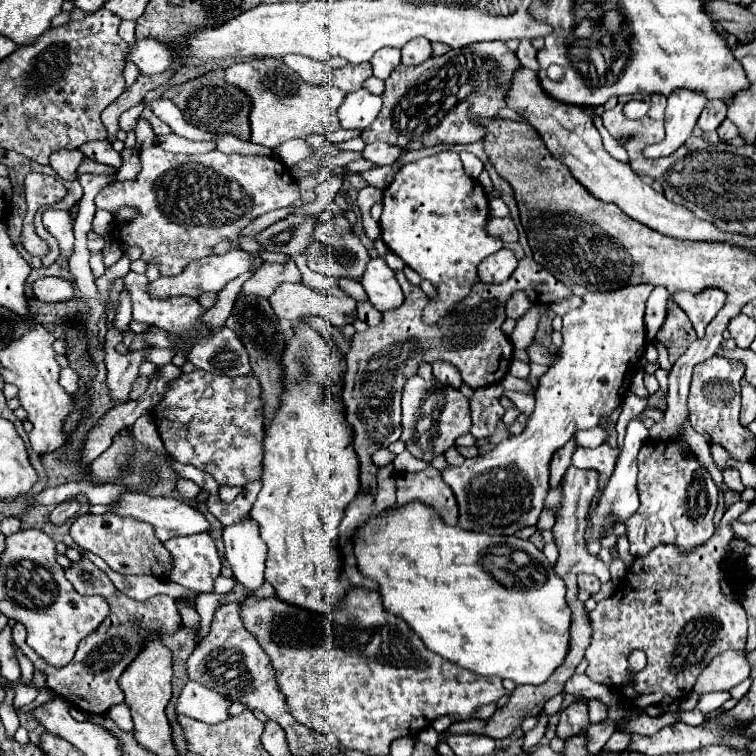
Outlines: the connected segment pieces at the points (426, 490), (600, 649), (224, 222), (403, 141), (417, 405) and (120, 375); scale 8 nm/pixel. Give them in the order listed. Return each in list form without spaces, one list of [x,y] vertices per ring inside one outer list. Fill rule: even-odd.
[[[428,466],[422,472],[396,474],[396,492],[398,492],[396,506],[402,508],[410,502],[422,502],[434,508],[448,526],[456,526],[458,522],[456,498],[434,466]]]
[[[734,502],[726,508],[716,534],[710,538],[706,546],[700,546],[692,554],[682,554],[672,544],[656,546],[650,554],[644,558],[636,558],[632,566],[626,572],[626,578],[618,586],[618,590],[596,604],[596,608],[588,614],[592,624],[592,638],[590,646],[586,650],[586,660],[590,662],[586,674],[600,684],[614,686],[620,694],[624,706],[646,710],[650,706],[660,706],[664,696],[686,696],[694,684],[698,674],[710,664],[712,656],[730,650],[730,648],[744,648],[746,644],[746,612],[740,604],[730,602],[722,590],[720,590],[720,562],[726,558],[726,546],[734,538],[734,532],[730,528],[732,520],[738,520],[744,510],[748,510],[750,502]],[[634,650],[642,650],[648,656],[648,664],[636,672],[630,674],[628,668],[628,656]]]
[[[150,146],[140,150],[140,172],[134,180],[124,180],[104,188],[96,196],[96,208],[108,210],[112,216],[118,214],[122,206],[136,208],[138,214],[130,222],[118,222],[112,236],[128,246],[138,246],[142,250],[142,260],[146,264],[156,264],[160,276],[180,274],[192,260],[212,256],[218,242],[234,240],[256,216],[270,212],[274,208],[284,208],[300,198],[298,184],[294,184],[288,168],[284,168],[276,158],[268,156],[240,156],[222,154],[218,150],[208,154],[174,154],[160,146]]]
[[[478,42],[458,50],[450,50],[448,54],[440,58],[432,56],[426,62],[412,68],[400,64],[392,72],[392,76],[386,80],[386,90],[382,94],[384,104],[382,104],[380,116],[362,132],[362,140],[366,144],[386,142],[404,150],[420,150],[420,148],[436,146],[436,144],[448,144],[448,146],[470,144],[480,140],[484,136],[484,130],[478,124],[478,118],[484,118],[484,116],[494,118],[498,110],[506,108],[504,94],[510,88],[510,80],[516,68],[520,68],[518,58],[512,54],[514,52],[510,52],[504,42]]]
[[[412,376],[408,384],[404,384],[400,440],[406,444],[406,450],[412,456],[430,462],[434,456],[444,454],[450,446],[454,446],[454,440],[466,434],[470,430],[470,424],[468,398],[460,390],[442,384],[438,378],[424,380],[420,376]]]
[[[106,346],[106,368],[108,368],[108,386],[112,392],[112,400],[116,404],[124,404],[128,400],[130,386],[134,378],[138,376],[138,368],[144,362],[146,352],[152,346],[144,346],[137,351],[125,355],[112,350],[112,346]]]

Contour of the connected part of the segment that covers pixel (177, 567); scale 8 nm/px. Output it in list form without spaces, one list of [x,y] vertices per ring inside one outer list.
[[[201,532],[178,536],[168,540],[166,548],[174,560],[174,568],[170,570],[168,580],[192,588],[200,594],[212,590],[214,578],[220,576],[220,558],[210,534]]]

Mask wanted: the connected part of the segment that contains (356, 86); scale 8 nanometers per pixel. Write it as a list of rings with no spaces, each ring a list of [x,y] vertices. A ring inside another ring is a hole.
[[[370,62],[364,64],[346,64],[342,68],[336,68],[332,72],[332,80],[330,84],[346,90],[346,92],[354,92],[362,88],[362,82],[370,76]]]

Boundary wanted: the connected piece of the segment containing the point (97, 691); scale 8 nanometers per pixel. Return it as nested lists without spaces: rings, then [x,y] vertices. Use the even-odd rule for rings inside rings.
[[[82,560],[72,564],[72,568],[66,570],[66,578],[74,584],[76,592],[80,594],[100,594],[104,596],[104,600],[110,606],[110,614],[106,616],[106,620],[98,626],[96,632],[92,632],[86,640],[80,642],[72,662],[64,668],[54,668],[48,666],[36,652],[32,652],[32,648],[26,644],[26,632],[22,628],[22,624],[14,624],[12,628],[12,636],[14,636],[14,644],[32,660],[34,668],[40,670],[46,676],[46,688],[52,690],[54,694],[66,698],[70,704],[74,704],[78,710],[88,712],[88,714],[106,714],[112,706],[122,704],[124,702],[124,694],[118,688],[118,676],[124,672],[124,668],[136,658],[146,634],[156,632],[176,632],[182,626],[182,618],[178,614],[178,608],[172,606],[172,598],[170,596],[152,596],[144,602],[140,600],[132,600],[128,596],[124,596],[110,580],[104,572],[100,572],[98,568],[92,566],[90,560]],[[84,574],[90,574],[92,580],[84,580]]]

